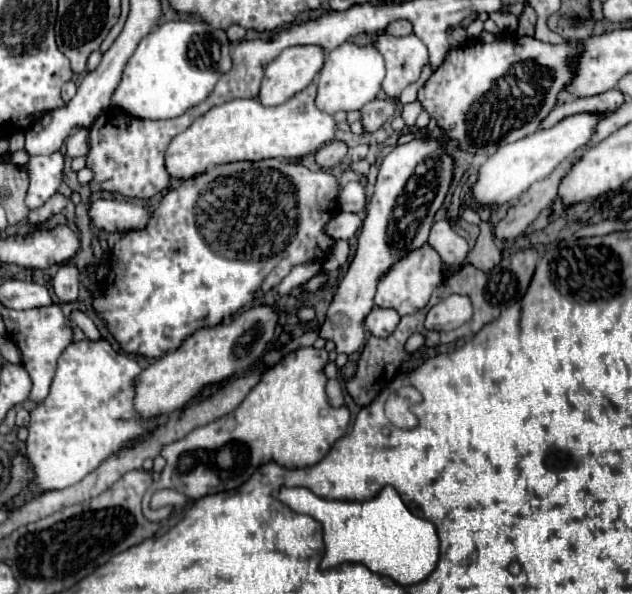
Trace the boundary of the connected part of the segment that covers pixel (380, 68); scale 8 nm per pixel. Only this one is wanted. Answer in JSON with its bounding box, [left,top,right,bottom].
[317,42,385,114]

